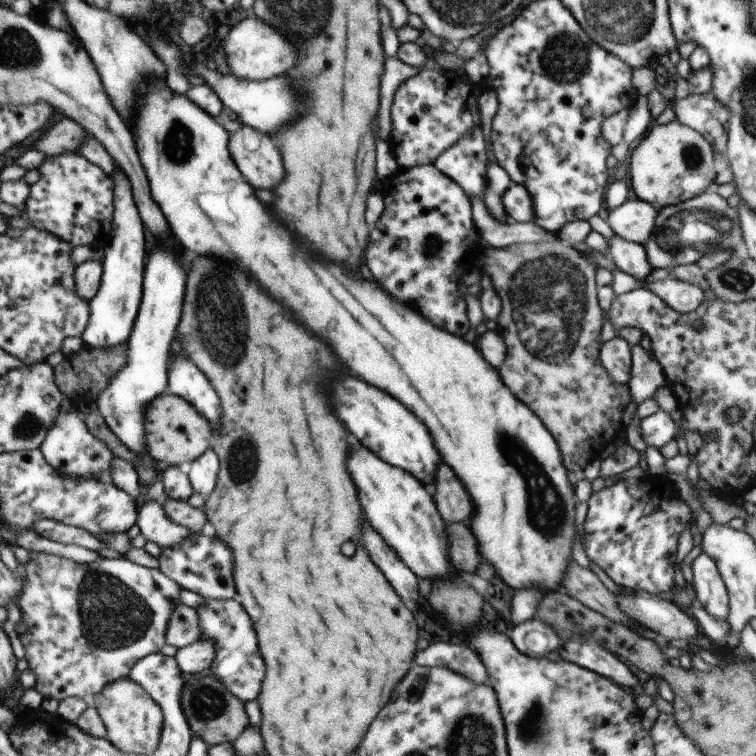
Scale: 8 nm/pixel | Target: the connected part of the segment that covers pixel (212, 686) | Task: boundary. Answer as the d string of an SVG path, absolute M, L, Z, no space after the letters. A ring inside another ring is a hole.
M212 675L185 681L182 691L184 716L189 721L193 734L200 736L209 746L222 744L222 742L233 743L244 732L250 722L244 705L245 702L238 700L227 686L218 682L216 677L212 678Z

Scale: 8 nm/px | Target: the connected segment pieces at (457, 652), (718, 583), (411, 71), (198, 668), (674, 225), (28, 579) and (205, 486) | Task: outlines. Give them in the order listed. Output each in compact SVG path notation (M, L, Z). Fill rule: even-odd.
M436 642L430 644L426 650L416 652L414 664L420 666L446 666L462 676L474 680L476 684L490 684L488 670L468 644L464 642Z
M702 552L694 559L691 568L698 606L702 606L712 616L726 619L729 613L729 594L717 564L706 552Z
M398 57L386 60L386 70L382 76L382 88L380 88L380 116L378 118L378 134L380 140L389 141L392 130L391 106L396 90L400 88L402 82L418 74L417 67L404 64Z
M200 638L192 644L178 649L175 657L182 675L191 675L210 669L210 664L214 662L216 655L216 648L212 642Z
M714 189L704 191L704 194L694 196L678 206L659 209L654 232L643 246L646 248L650 266L654 266L654 269L668 270L672 274L672 270L676 266L694 264L701 257L701 254L694 249L698 246L691 247L691 244L692 246L698 244L700 248L706 248L708 253L718 250L718 248L737 252L740 247L744 247L738 210L730 207L728 202Z
M30 552L30 560L19 568L23 572L24 588L22 588L22 594L18 596L16 604L21 613L20 623L25 624L27 629L24 634L18 635L18 637L25 649L26 667L30 668L36 676L33 689L40 692L44 699L55 698L62 702L66 698L84 698L86 695L98 694L110 682L128 677L130 669L138 660L142 660L142 658L146 658L151 654L160 653L160 649L167 644L166 628L168 628L170 616L174 612L174 606L181 604L180 592L182 592L183 588L180 588L172 578L162 574L160 569L140 566L126 557L115 559L98 558L96 562L74 562L70 558L62 558L62 556L48 554L48 552Z
M211 448L191 462L187 475L194 492L207 499L216 486L219 468L218 456Z

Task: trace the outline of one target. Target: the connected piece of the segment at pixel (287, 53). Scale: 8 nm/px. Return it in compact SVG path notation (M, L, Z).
M258 18L242 20L240 24L236 24L220 45L230 73L246 80L261 81L278 76L282 72L288 72L296 62L294 46L288 40L284 40L278 32L274 32L270 26L258 22Z

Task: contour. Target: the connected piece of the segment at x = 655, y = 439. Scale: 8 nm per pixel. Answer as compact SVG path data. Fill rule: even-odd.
M662 410L645 417L640 422L642 440L654 448L662 448L676 438L677 424L668 412Z

